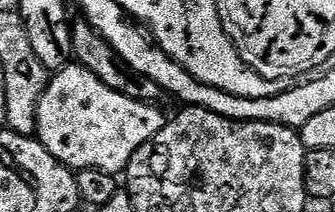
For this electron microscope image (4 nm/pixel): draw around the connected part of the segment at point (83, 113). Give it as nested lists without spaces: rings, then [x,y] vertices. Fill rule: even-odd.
[[[68,65],[50,76],[37,105],[35,130],[47,152],[72,171],[101,169],[118,176],[126,172],[133,153],[163,128],[165,116],[159,109],[156,104],[135,100],[103,84],[88,68]]]

